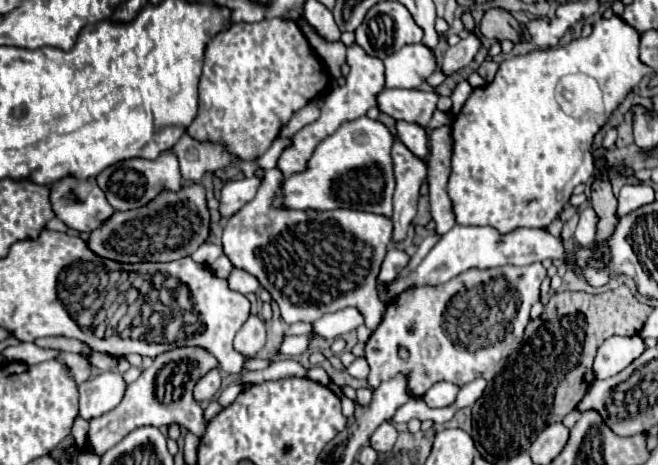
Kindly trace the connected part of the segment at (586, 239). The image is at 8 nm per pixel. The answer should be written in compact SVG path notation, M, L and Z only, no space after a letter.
M591 206L581 208L581 212L579 212L579 226L575 230L575 240L579 244L583 244L583 246L595 242L597 224L599 224L599 216L595 214L595 210Z

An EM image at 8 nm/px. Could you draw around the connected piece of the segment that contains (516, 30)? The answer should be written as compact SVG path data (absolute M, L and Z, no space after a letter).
M501 8L485 12L479 30L487 38L495 38L499 42L503 42L503 38L511 40L513 44L517 44L521 40L521 24L509 12L505 12Z

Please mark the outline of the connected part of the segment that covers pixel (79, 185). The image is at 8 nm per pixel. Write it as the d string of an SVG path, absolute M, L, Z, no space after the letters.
M63 178L51 186L51 204L55 216L79 232L93 232L115 212L95 178Z

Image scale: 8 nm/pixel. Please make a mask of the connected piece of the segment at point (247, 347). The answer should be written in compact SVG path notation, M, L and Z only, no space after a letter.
M251 316L243 328L237 332L233 348L245 358L253 358L265 344L265 322L257 316Z

